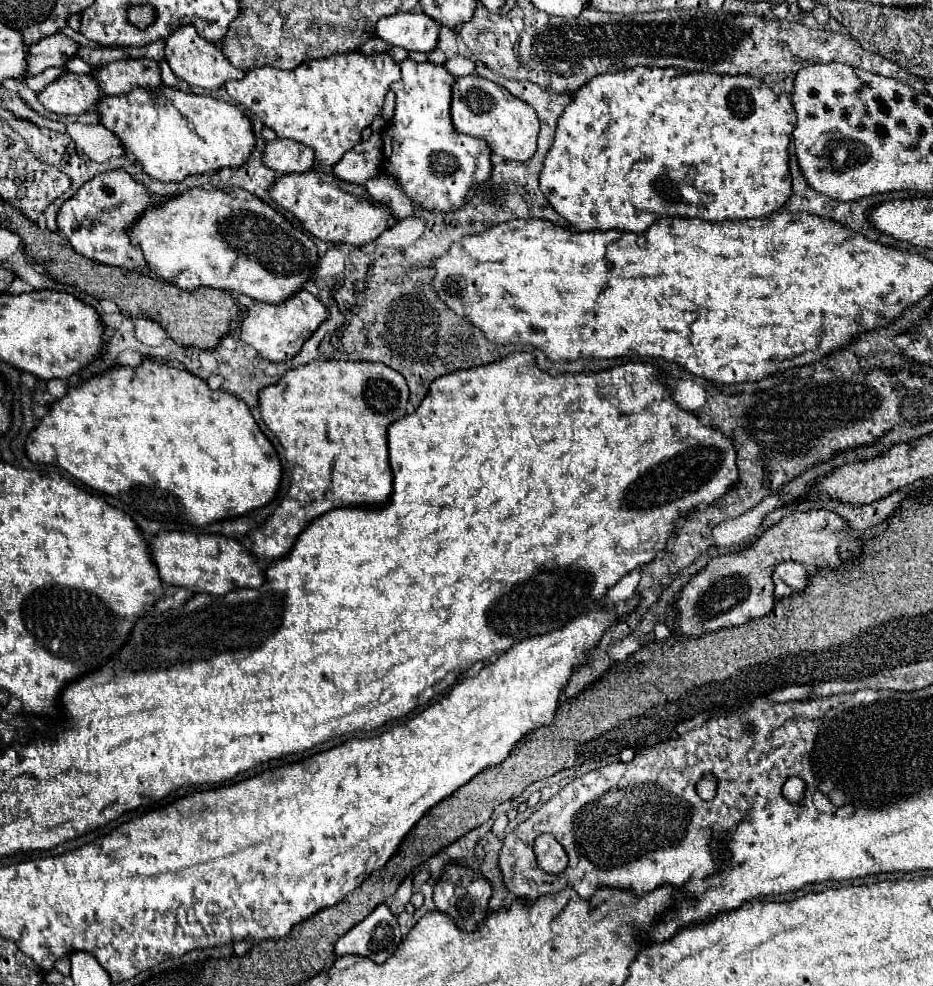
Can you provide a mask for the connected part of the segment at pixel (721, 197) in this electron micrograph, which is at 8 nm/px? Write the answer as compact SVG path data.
M632 67L632 69L624 69L624 71L618 71L618 73L604 73L604 75L598 75L594 77L594 81L582 85L582 89L578 89L574 95L572 95L572 101L570 105L564 109L562 117L558 119L558 127L556 127L556 137L554 137L554 143L552 143L552 149L548 151L546 159L544 159L544 169L540 173L540 189L542 193L548 197L550 205L566 219L574 225L576 231L588 231L588 229L598 229L598 231L608 231L608 229L624 229L624 231L636 231L636 233L644 233L656 219L660 217L680 217L680 215L686 215L686 217L696 217L700 215L700 219L704 221L738 221L738 219L762 219L766 215L770 215L772 211L778 211L780 207L784 207L784 203L788 201L788 197L792 195L792 177L790 177L790 171L788 171L788 143L790 143L790 131L795 129L796 123L790 123L784 107L780 105L780 101L776 99L774 91L758 77L752 77L752 75L714 75L714 73L684 73L680 69L674 69L674 67Z

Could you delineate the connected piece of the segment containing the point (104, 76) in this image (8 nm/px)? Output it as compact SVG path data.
M120 59L92 73L106 95L126 95L134 87L156 91L162 87L160 65L152 59Z

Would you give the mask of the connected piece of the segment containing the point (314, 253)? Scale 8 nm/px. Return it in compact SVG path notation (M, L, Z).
M240 187L214 191L188 189L182 195L174 195L158 207L148 209L138 219L130 227L130 239L134 245L142 247L150 271L182 289L228 289L262 303L282 303L294 297L318 267L318 247L312 237L306 231L296 229L280 211Z

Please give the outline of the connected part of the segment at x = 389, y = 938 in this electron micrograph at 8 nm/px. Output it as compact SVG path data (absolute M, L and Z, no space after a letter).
M382 903L364 921L344 933L336 945L334 953L340 955L362 955L374 963L384 963L394 949L400 945L400 929L396 917Z

